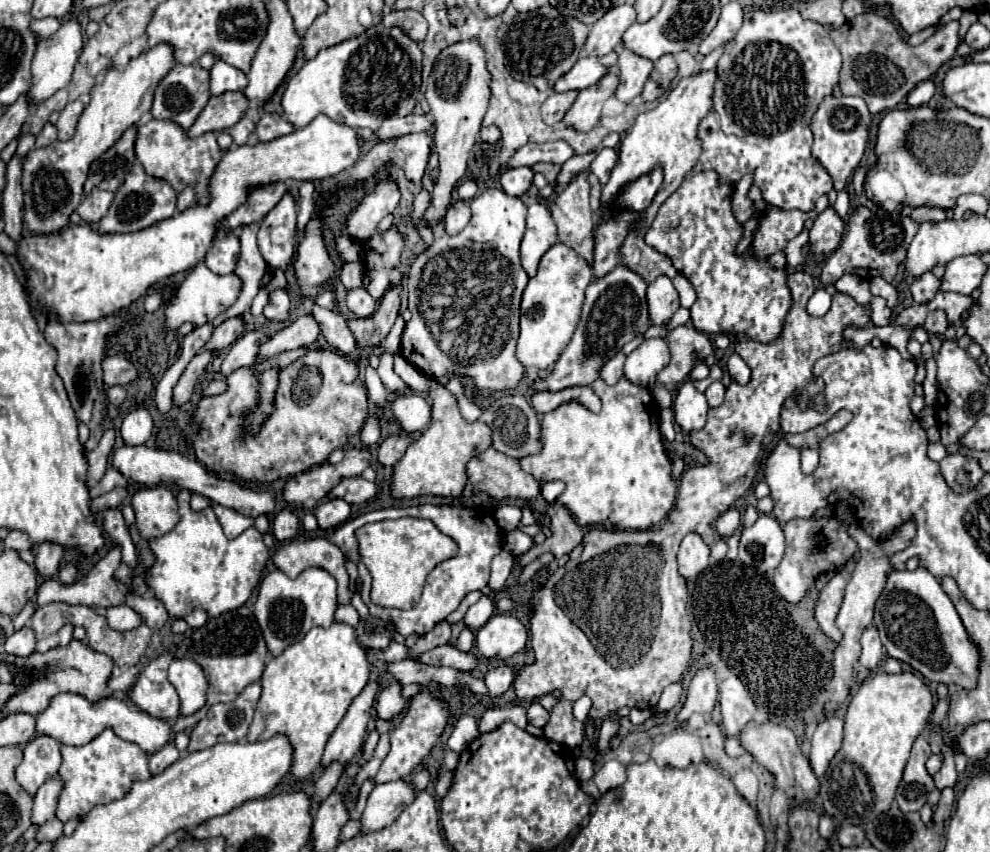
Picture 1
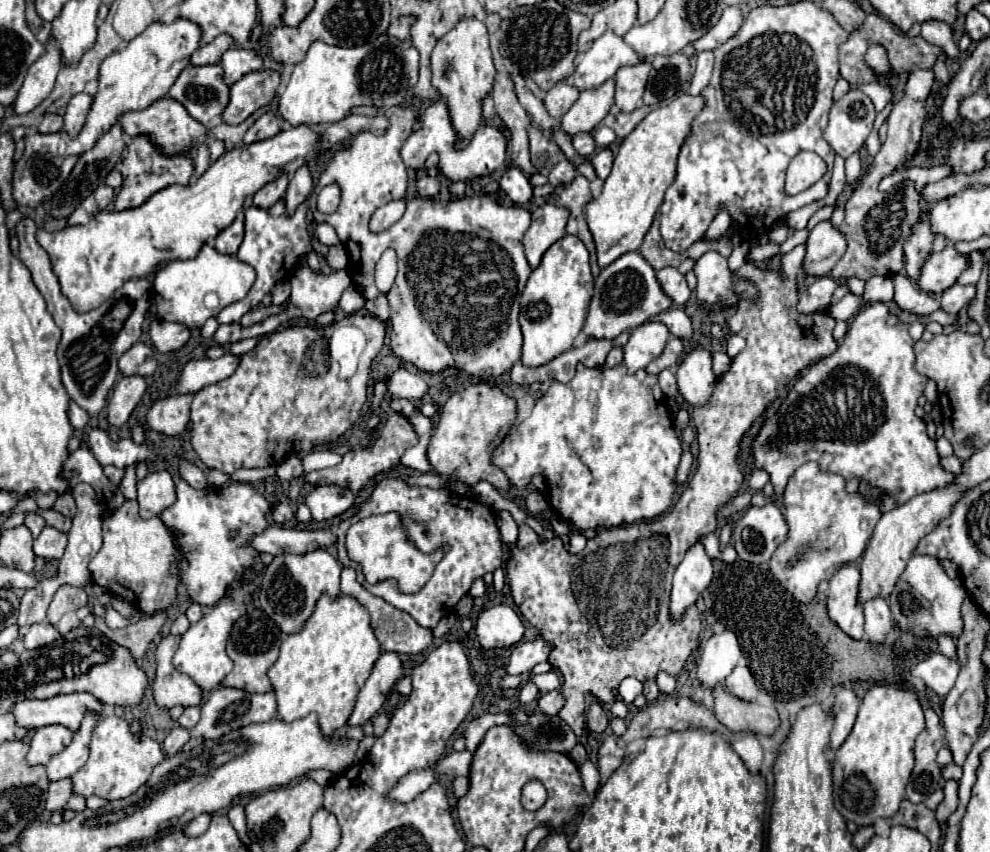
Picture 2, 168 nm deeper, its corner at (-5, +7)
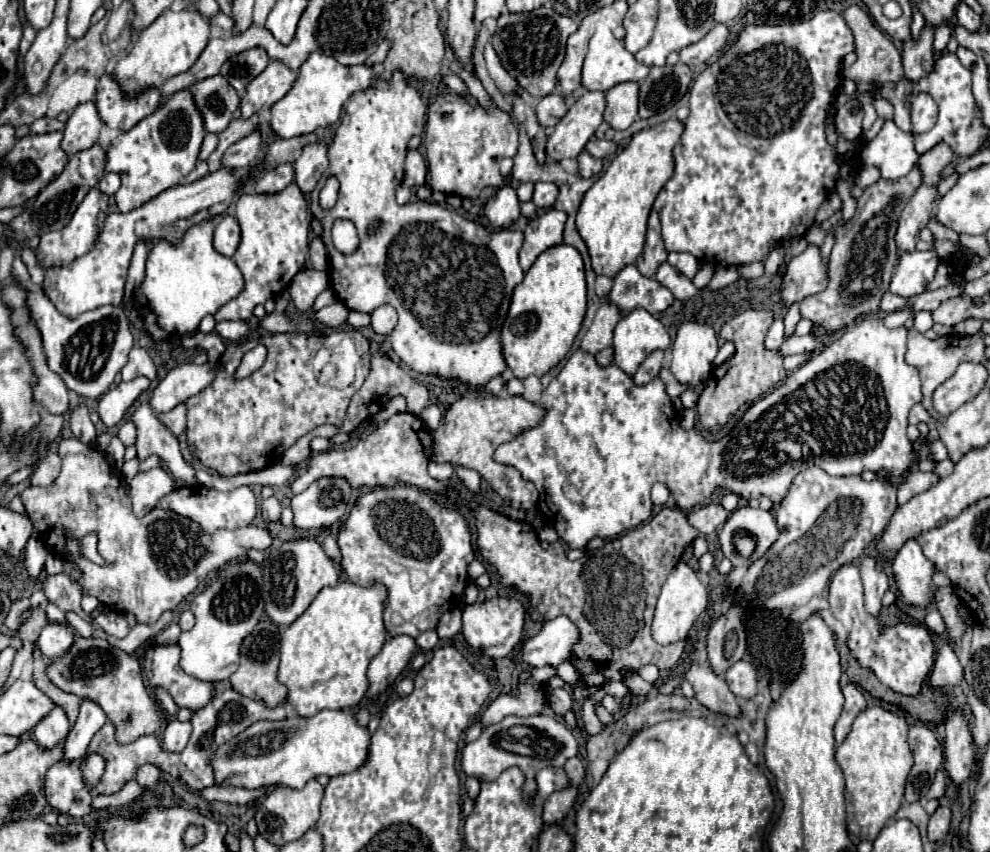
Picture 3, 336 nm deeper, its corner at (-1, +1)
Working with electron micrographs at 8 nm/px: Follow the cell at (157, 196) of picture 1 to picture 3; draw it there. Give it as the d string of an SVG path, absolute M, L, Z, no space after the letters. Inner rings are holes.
M190 90L172 94L134 128L120 132L106 148L106 170L116 172L122 178L122 186L116 192L118 210L130 212L140 208L160 192L180 184L180 180L196 166L202 138L204 120Z

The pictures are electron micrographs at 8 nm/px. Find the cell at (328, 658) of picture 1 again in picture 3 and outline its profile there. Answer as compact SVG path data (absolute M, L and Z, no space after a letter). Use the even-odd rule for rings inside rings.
M338 582L332 588L322 588L310 608L292 622L282 632L282 660L278 670L278 680L288 686L288 704L292 704L300 716L314 716L316 712L328 710L344 710L356 708L368 690L366 670L370 660L380 652L386 642L386 628L382 620L382 612L386 606L386 586L382 582L374 582L372 586L380 588L364 588L354 582Z

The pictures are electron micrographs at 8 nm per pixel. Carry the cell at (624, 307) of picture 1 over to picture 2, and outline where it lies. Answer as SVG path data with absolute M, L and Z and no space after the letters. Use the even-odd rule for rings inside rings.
M626 252L598 274L582 332L594 340L616 340L624 330L638 328L652 316L666 312L670 304L670 298L666 298L656 280L654 268L640 256L640 252Z

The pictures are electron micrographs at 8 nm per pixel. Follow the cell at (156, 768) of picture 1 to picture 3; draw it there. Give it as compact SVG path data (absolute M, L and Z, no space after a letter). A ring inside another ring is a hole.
M170 720L164 734L162 734L162 742L166 746L166 750L170 752L180 752L188 738L190 738L190 732L192 732L192 726L190 722L180 722L180 720Z

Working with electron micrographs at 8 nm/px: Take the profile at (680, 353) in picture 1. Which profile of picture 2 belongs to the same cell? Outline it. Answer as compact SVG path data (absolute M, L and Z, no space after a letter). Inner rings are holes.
M670 336L664 352L654 362L650 362L650 366L646 366L646 370L650 374L660 374L664 368L676 368L680 364L680 360L682 360L684 354L686 354L686 348L684 348L682 338Z

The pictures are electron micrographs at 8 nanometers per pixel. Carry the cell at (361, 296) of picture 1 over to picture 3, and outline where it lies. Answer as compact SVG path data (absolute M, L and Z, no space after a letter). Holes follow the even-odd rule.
M390 304L376 308L370 316L372 316L372 328L378 334L390 334L398 322L398 314Z

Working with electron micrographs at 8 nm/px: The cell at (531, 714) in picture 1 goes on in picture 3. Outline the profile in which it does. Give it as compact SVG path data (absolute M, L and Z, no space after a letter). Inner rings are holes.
M556 688L556 690L548 692L548 704L558 716L564 716L572 708L572 698L570 698L568 690Z

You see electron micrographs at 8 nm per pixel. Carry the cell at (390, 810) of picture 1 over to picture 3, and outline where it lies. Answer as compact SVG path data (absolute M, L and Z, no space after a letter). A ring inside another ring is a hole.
M544 714L538 716L506 716L502 722L488 726L478 740L468 742L462 752L462 770L478 780L492 782L500 776L502 770L510 766L518 766L526 776L534 776L540 768L546 766L564 766L566 758L578 754L578 742L558 718L550 718Z

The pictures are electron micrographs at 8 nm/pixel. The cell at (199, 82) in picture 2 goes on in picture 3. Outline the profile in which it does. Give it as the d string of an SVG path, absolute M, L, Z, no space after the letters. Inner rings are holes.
M212 76L196 82L192 88L196 104L206 120L206 132L220 134L240 116L240 96L224 76Z

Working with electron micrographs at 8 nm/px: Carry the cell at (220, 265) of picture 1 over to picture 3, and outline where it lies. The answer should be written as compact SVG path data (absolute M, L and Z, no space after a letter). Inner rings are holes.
M230 214L220 216L216 230L214 230L214 248L220 254L230 258L236 252L238 244L240 244L240 226L238 226L236 218Z

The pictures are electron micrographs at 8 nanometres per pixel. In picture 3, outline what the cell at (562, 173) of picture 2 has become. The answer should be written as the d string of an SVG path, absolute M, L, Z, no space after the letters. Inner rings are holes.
M536 182L534 184L534 196L532 202L536 204L536 208L552 208L558 196L558 186L550 184L550 182Z

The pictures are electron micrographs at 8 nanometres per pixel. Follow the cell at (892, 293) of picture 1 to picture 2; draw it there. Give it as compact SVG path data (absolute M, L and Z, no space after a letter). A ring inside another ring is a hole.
M896 274L892 278L894 288L896 288L894 302L898 304L898 308L919 316L928 316L940 309L940 303L934 297L917 290L910 281L912 280L904 274Z

